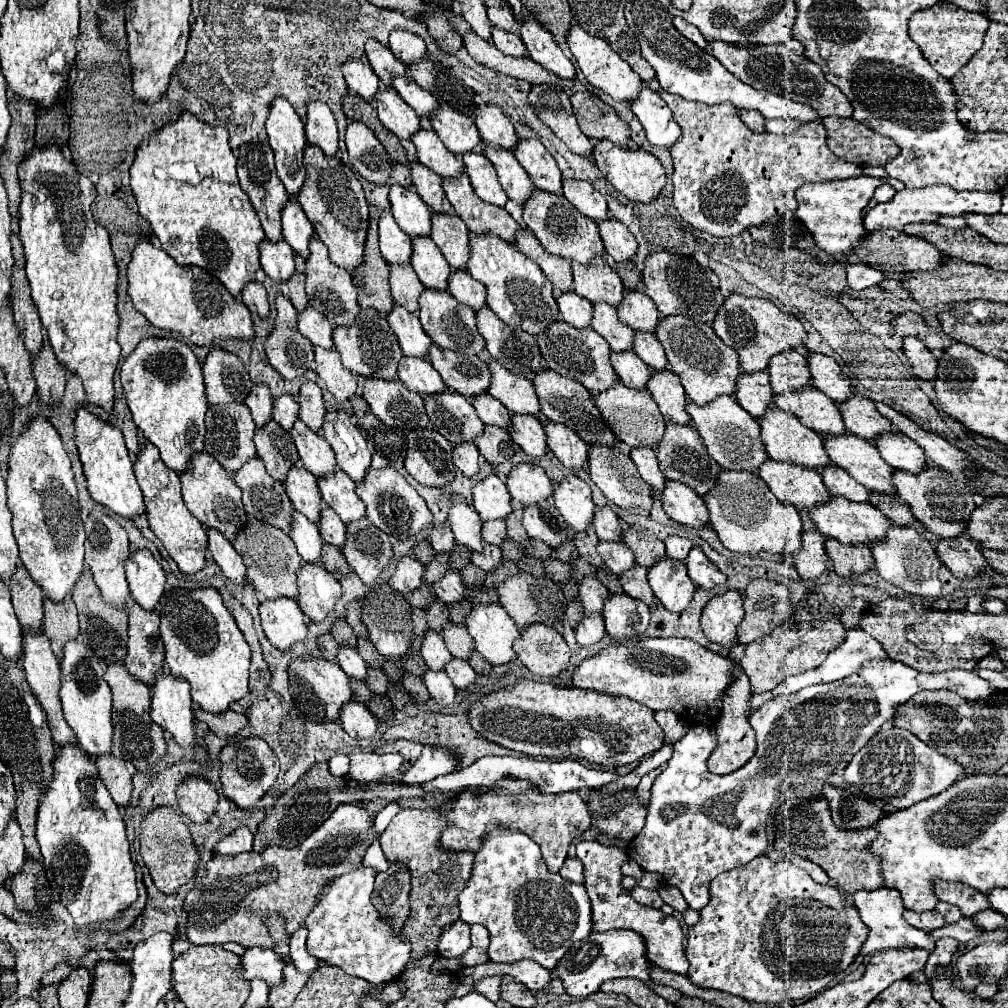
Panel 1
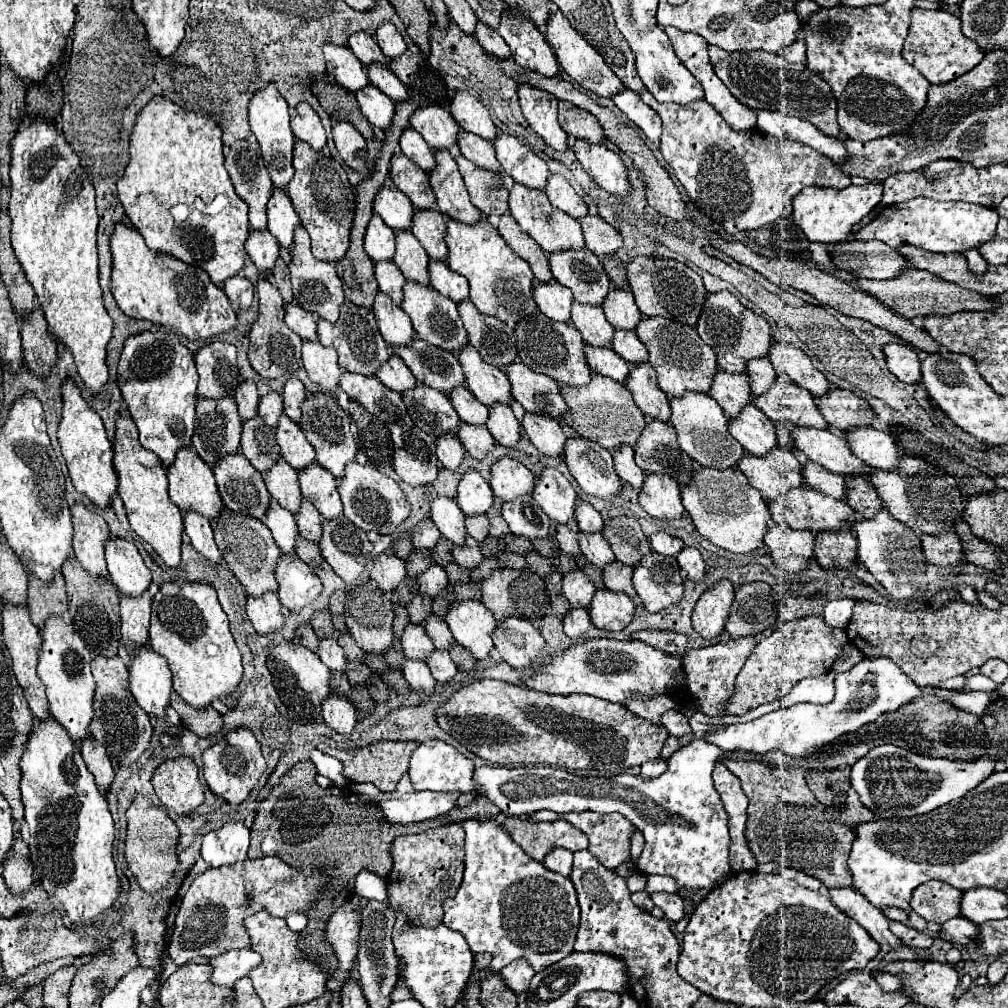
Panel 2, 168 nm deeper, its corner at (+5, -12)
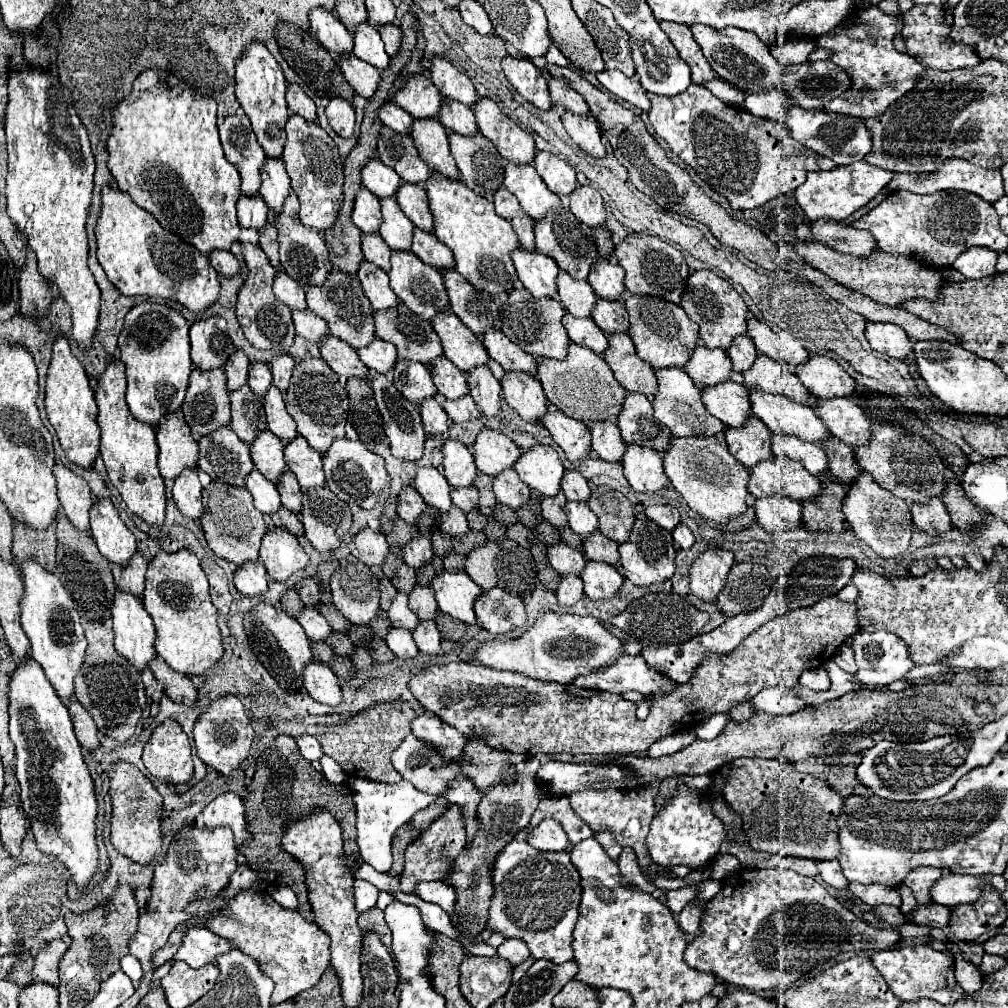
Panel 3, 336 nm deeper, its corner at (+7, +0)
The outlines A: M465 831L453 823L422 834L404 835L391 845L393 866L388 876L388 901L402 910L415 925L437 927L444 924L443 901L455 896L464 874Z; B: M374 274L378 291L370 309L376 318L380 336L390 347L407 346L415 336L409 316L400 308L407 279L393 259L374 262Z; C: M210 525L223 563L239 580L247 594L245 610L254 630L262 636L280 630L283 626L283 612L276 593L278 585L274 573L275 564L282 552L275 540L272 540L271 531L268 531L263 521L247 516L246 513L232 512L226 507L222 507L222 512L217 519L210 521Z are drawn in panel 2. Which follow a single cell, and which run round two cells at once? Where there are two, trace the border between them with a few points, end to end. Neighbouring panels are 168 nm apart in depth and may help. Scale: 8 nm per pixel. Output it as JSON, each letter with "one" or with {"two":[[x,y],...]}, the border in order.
{"A":"one","B":{"two":[[378,291],[384,292],[399,305]]},"C":{"two":[[275,592],[265,591],[258,596],[247,595]]}}

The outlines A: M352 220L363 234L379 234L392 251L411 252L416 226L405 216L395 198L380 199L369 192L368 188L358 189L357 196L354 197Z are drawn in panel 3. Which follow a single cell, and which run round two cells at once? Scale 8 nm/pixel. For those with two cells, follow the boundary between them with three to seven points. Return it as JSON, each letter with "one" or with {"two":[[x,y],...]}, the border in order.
{"A":{"two":[[380,199],[381,224],[379,233]]}}

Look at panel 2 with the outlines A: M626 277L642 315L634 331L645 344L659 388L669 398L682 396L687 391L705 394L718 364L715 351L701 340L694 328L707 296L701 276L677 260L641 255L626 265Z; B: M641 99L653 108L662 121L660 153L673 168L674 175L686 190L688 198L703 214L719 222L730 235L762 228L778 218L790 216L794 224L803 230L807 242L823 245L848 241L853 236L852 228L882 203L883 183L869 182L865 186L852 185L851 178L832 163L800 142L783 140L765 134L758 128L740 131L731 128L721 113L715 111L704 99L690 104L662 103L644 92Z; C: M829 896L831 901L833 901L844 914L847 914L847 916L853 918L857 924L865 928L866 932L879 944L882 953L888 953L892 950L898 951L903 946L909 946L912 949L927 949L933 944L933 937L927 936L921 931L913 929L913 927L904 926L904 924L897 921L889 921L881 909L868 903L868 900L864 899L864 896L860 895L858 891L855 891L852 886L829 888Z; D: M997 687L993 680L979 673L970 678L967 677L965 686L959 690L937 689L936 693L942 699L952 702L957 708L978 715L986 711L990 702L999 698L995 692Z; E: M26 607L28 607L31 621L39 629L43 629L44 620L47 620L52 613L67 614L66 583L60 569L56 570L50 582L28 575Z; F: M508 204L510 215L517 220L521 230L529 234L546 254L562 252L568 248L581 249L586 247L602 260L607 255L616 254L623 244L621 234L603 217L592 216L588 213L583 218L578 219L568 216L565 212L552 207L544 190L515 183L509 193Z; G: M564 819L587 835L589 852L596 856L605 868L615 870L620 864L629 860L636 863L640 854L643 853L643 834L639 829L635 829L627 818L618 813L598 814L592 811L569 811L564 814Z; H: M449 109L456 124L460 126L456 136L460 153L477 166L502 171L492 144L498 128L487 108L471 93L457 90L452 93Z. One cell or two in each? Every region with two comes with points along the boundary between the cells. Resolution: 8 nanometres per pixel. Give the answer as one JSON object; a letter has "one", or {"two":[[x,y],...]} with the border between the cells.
{"A":{"two":[[642,317],[660,315],[687,323],[693,327]]},"B":{"two":[[851,185],[840,189],[829,186],[806,186],[790,202],[790,216]]},"C":{"two":[[890,921],[888,929],[904,945]]},"D":{"two":[[956,690],[975,691],[994,691]]},"E":"one","F":{"two":[[578,219],[582,233],[586,246]]},"G":{"two":[[634,828],[629,844],[630,859]]},"H":{"two":[[460,129],[466,129],[491,141]]}}

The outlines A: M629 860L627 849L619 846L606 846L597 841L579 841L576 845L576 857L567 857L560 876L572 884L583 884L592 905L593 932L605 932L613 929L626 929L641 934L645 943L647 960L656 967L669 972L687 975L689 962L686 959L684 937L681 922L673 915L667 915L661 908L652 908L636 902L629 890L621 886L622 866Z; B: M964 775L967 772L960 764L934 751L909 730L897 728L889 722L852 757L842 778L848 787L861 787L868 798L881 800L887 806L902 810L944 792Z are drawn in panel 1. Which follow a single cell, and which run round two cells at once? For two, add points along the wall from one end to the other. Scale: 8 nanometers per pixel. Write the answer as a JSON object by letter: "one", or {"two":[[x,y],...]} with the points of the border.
{"A":{"two":[[576,856],[583,866],[583,884]]},"B":"one"}

